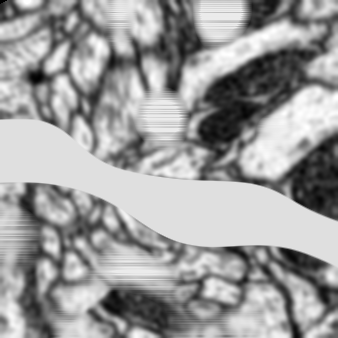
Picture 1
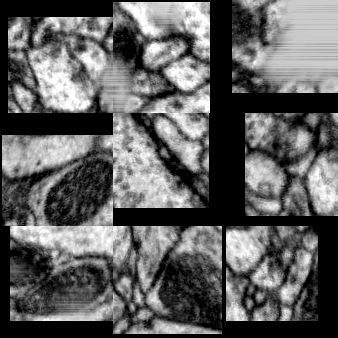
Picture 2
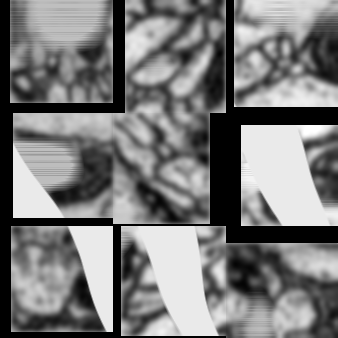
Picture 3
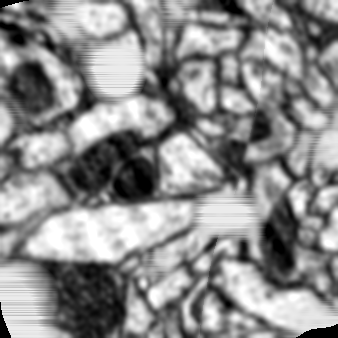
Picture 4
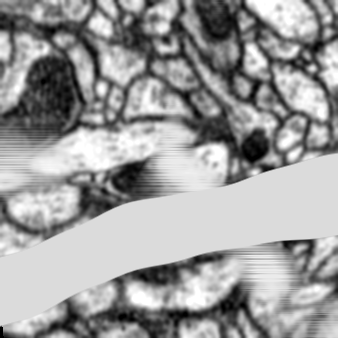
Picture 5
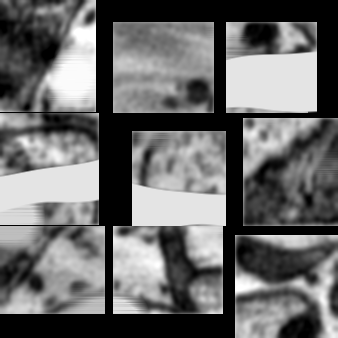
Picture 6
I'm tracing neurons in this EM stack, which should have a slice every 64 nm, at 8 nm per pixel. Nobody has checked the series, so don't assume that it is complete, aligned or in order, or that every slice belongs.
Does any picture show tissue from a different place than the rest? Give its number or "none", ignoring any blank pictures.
6

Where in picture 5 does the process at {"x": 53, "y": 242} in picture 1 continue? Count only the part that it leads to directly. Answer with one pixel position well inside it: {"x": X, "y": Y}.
{"x": 317, "y": 137}

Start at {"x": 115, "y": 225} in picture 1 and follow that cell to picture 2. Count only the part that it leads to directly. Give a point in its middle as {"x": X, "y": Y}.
{"x": 24, "y": 96}

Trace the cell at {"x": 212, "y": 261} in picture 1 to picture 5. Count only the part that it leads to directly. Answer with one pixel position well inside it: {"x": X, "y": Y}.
{"x": 151, "y": 99}

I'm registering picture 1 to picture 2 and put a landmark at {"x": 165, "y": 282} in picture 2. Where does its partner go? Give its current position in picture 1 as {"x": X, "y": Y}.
{"x": 293, "y": 257}

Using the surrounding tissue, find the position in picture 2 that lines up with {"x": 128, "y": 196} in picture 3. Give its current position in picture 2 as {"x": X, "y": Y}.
{"x": 158, "y": 171}

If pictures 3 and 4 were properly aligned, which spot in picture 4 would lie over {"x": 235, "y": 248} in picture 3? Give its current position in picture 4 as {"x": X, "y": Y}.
{"x": 182, "y": 100}

